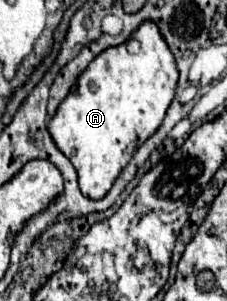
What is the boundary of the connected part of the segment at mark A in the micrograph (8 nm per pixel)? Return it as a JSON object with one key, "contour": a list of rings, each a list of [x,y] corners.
{"contour":[[[152,21],[142,23],[132,33],[128,43],[102,51],[88,65],[88,69],[78,77],[78,83],[70,89],[68,97],[60,103],[56,115],[48,121],[48,131],[56,147],[70,159],[78,173],[78,185],[82,195],[86,195],[88,199],[102,199],[110,191],[124,167],[124,159],[130,159],[126,157],[126,147],[140,147],[148,137],[158,131],[164,121],[166,109],[174,99],[177,83],[178,69],[174,57]]]}

